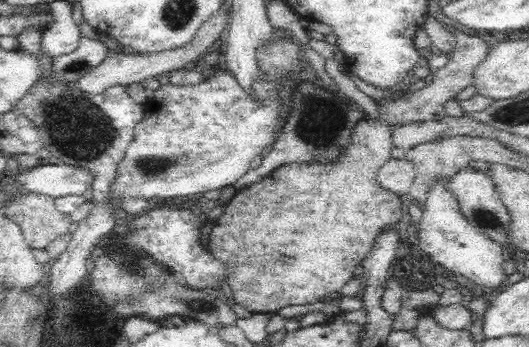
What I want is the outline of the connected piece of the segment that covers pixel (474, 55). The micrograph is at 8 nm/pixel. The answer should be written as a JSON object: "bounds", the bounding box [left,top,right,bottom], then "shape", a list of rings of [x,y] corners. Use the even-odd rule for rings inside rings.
{"bounds":[209,29,494,315],"shape":[[[452,29],[454,37],[456,38],[456,47],[454,51],[450,53],[450,60],[441,69],[436,69],[433,71],[433,81],[426,84],[422,89],[411,89],[405,91],[402,97],[398,99],[392,99],[392,101],[382,100],[380,105],[377,105],[378,113],[380,113],[380,119],[371,119],[368,116],[364,116],[360,121],[354,123],[352,131],[350,131],[350,139],[346,145],[340,147],[340,155],[334,159],[334,161],[324,161],[321,163],[319,159],[310,159],[310,163],[304,161],[300,163],[296,161],[294,163],[284,163],[268,174],[260,181],[256,183],[250,183],[248,187],[244,189],[236,190],[236,193],[232,195],[228,203],[225,205],[224,213],[218,217],[215,221],[212,221],[212,231],[209,235],[209,253],[216,259],[219,263],[223,264],[225,269],[225,288],[224,295],[231,301],[231,303],[237,303],[242,306],[242,308],[247,309],[252,314],[254,313],[264,313],[268,315],[277,314],[280,309],[288,307],[288,305],[306,305],[311,303],[316,303],[318,301],[324,301],[326,298],[332,297],[333,294],[338,293],[339,289],[348,285],[352,279],[358,279],[354,277],[354,270],[358,265],[360,266],[364,259],[370,255],[372,247],[376,245],[376,238],[383,234],[384,232],[389,232],[390,230],[396,230],[398,226],[398,221],[402,217],[402,205],[404,203],[400,202],[400,199],[396,194],[384,188],[380,187],[378,180],[376,180],[376,175],[378,170],[391,158],[391,151],[393,148],[393,141],[391,138],[391,133],[393,127],[398,127],[398,125],[403,126],[408,123],[408,121],[424,121],[424,119],[442,119],[444,115],[444,103],[448,99],[454,97],[456,93],[460,93],[462,89],[470,86],[470,81],[472,81],[472,71],[476,65],[480,65],[482,61],[486,58],[486,54],[489,52],[494,39],[478,39],[478,34],[471,36],[464,34],[462,31]]]}

